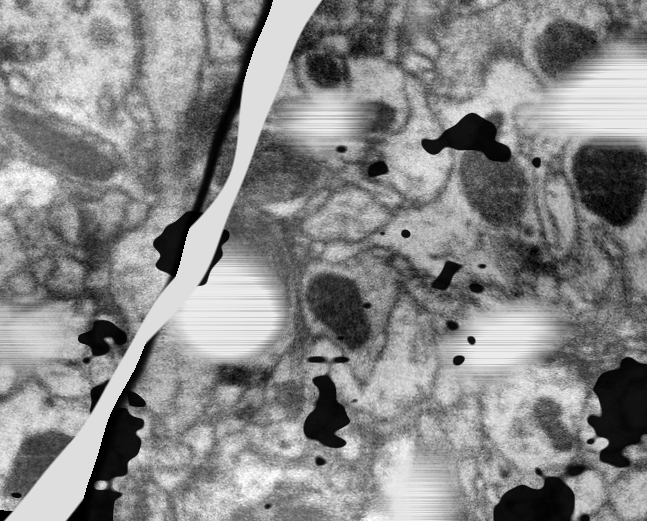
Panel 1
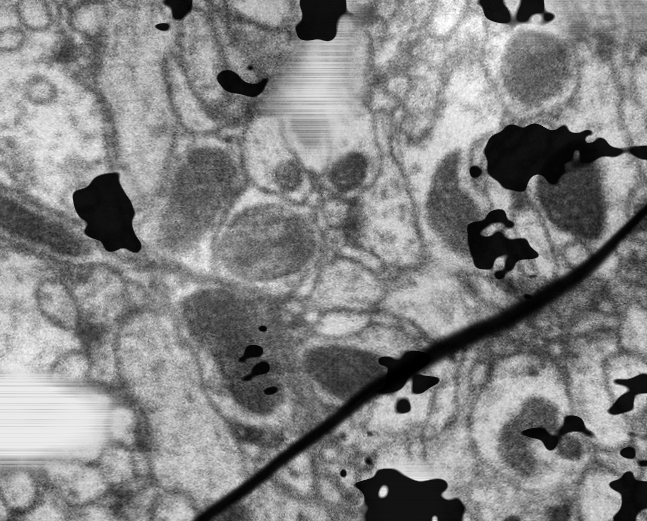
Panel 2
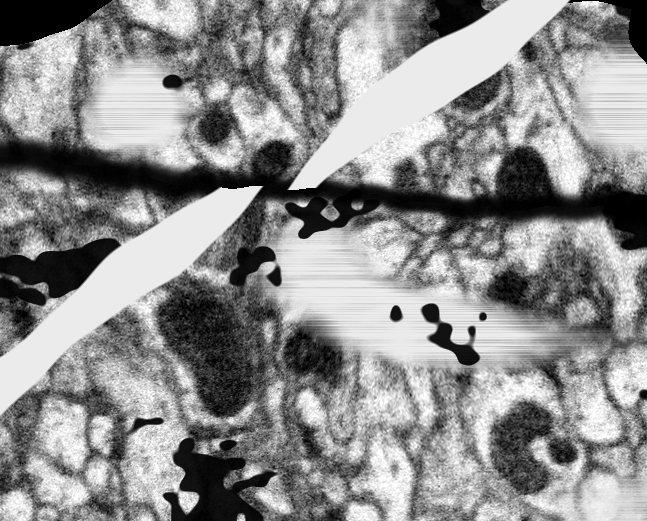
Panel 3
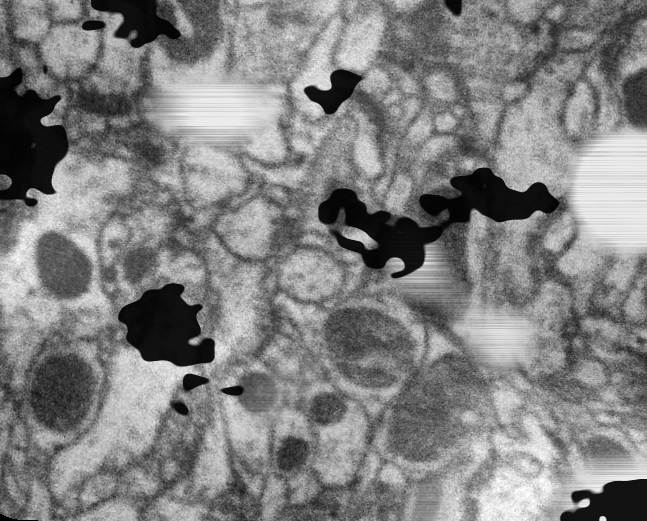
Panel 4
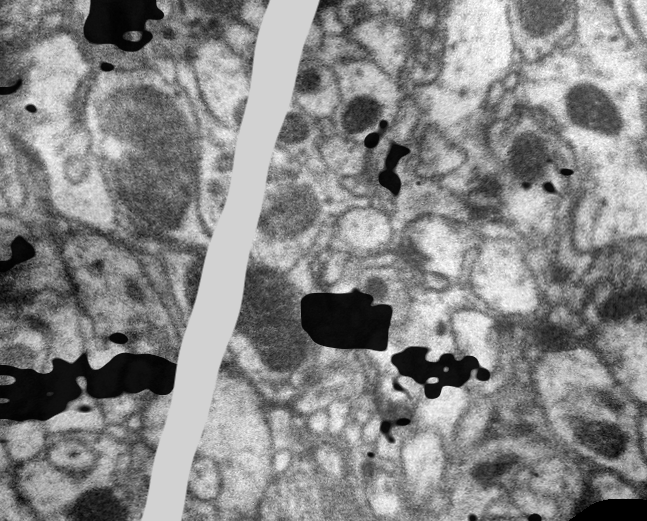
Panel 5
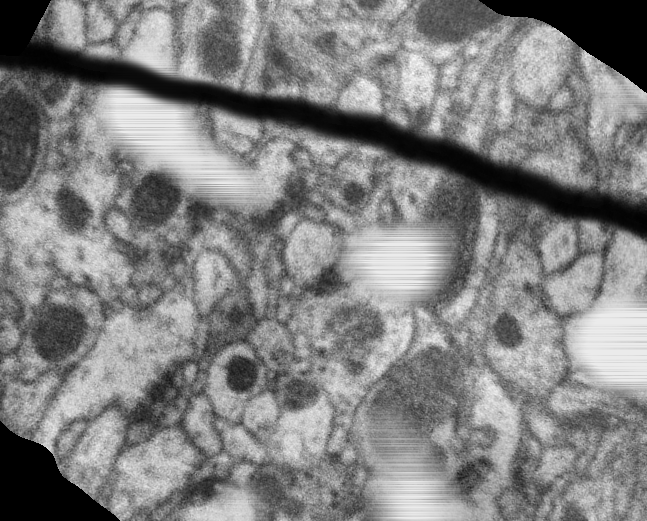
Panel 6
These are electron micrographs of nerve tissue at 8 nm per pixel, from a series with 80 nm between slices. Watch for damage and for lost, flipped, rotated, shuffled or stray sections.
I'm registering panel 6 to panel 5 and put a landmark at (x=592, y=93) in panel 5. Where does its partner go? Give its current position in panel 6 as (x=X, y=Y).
(x=62, y=221)

